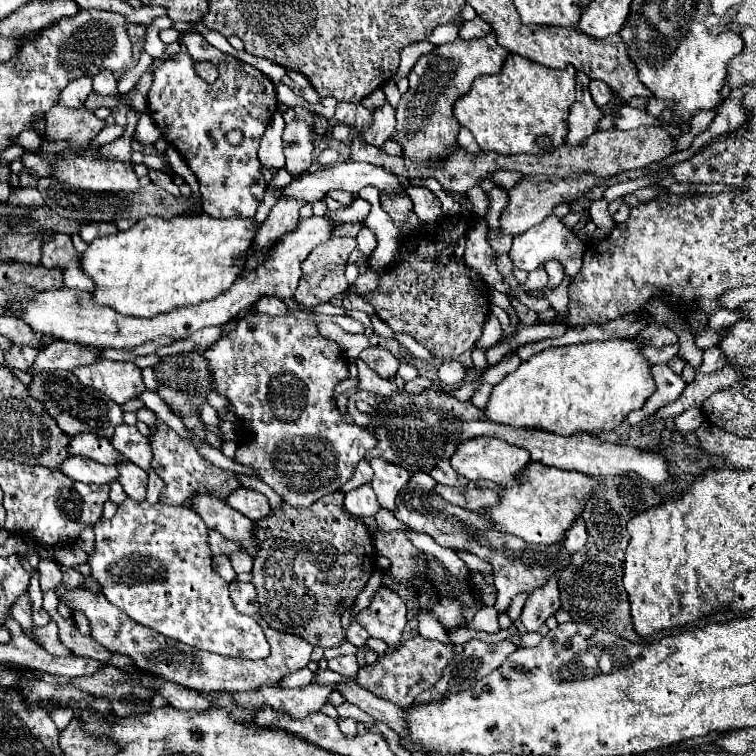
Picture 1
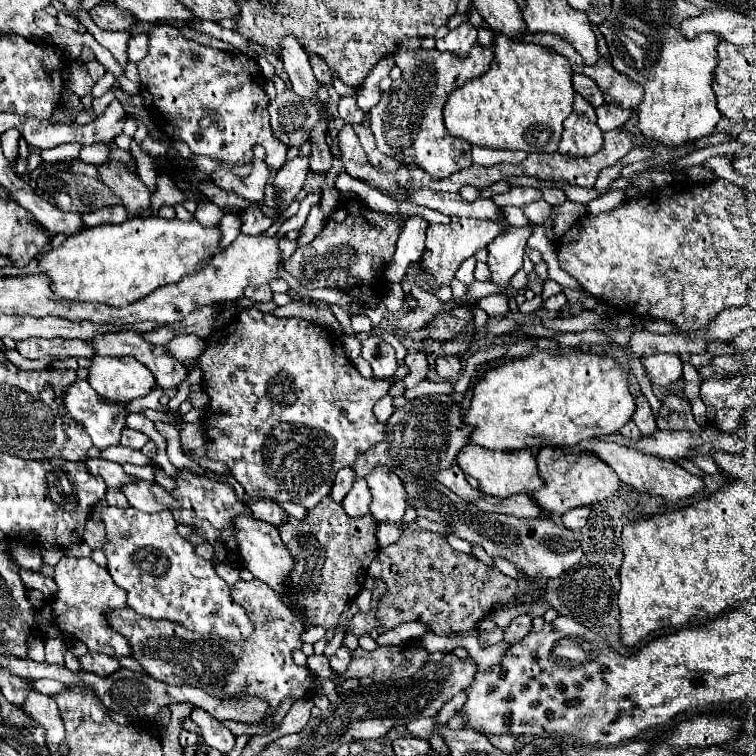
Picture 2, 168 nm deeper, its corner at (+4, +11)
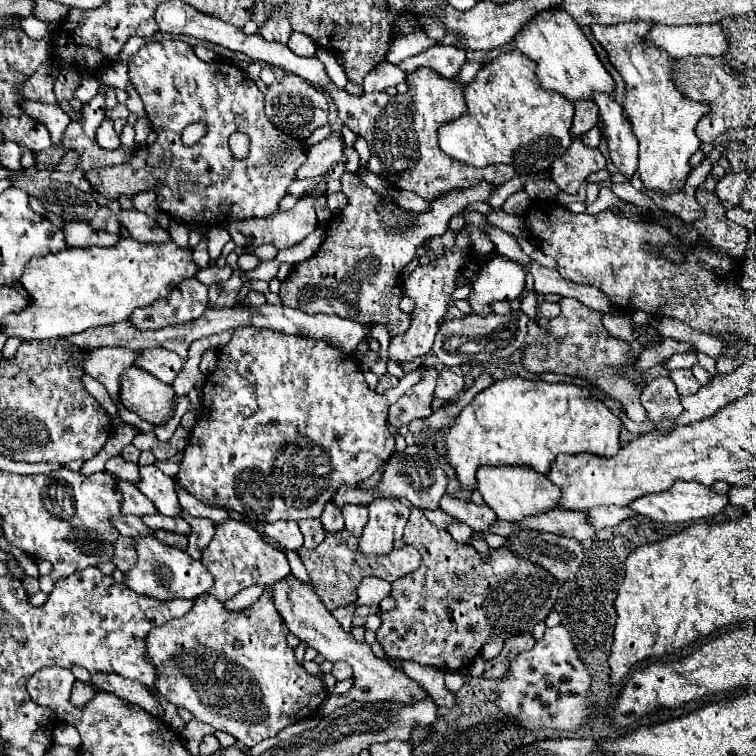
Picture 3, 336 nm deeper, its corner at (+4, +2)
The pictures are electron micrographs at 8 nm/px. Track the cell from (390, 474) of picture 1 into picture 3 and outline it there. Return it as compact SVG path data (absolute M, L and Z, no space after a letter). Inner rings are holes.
M379 497L367 507L369 521L359 539L359 549L365 555L385 555L393 549L393 541L403 537L403 527L409 519L409 507L397 497Z

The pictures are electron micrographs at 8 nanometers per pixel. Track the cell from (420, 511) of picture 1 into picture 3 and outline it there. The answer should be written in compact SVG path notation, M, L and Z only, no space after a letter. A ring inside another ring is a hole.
M515 531L505 537L503 547L517 557L523 557L533 565L539 565L545 571L553 573L553 577L559 581L573 579L583 559L581 543L555 533Z

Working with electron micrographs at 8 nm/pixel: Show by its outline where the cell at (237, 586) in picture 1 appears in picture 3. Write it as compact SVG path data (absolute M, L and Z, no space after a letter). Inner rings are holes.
M269 591L241 611L229 611L215 597L201 595L185 617L171 619L149 631L145 637L145 657L157 671L157 691L175 707L191 711L195 719L233 735L245 747L253 747L263 739L275 737L283 727L315 715L327 695L321 681L295 661L293 649L287 645L287 633L289 629L277 613Z

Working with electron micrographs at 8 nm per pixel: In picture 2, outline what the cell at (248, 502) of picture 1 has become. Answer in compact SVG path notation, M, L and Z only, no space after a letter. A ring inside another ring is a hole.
M247 500L247 506L251 508L251 512L257 520L265 520L273 526L281 526L289 520L289 514L271 500Z

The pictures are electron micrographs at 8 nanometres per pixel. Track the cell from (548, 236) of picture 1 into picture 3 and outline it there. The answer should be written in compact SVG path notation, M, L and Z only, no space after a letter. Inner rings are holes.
M493 255L473 281L473 295L469 303L477 315L489 315L491 301L513 301L525 289L525 271L505 255Z

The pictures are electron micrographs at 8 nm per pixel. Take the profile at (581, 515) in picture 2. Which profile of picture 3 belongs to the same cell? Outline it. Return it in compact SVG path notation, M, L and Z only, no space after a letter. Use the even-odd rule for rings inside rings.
M599 505L599 507L593 507L589 511L585 511L587 519L589 519L589 525L597 527L597 529L603 529L603 527L611 527L611 525L617 525L619 521L627 519L627 517L633 517L633 511L629 507L613 507L613 505Z

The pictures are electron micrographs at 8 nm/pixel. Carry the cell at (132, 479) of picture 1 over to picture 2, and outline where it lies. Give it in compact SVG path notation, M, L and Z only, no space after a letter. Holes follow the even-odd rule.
M145 480L123 486L123 494L127 496L129 504L141 512L161 512L173 510L177 506L177 500L165 488Z

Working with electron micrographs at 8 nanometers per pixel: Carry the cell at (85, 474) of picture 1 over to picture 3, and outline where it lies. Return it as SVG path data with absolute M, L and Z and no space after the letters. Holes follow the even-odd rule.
M119 481L117 483L117 493L121 493L123 503L121 503L121 513L123 515L147 515L155 513L155 505L129 481Z

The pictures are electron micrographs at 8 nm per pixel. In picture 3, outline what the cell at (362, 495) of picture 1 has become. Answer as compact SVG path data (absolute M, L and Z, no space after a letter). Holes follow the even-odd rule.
M345 505L343 517L345 517L345 529L353 537L361 537L361 531L367 523L367 507L365 505Z

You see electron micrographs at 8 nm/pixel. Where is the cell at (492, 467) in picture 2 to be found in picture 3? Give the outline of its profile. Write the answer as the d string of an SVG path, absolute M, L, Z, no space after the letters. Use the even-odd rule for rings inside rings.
M479 467L477 469L477 489L483 495L485 503L497 513L503 521L519 521L521 517L541 513L545 509L555 509L559 501L557 485L553 485L545 475L527 469L527 467Z

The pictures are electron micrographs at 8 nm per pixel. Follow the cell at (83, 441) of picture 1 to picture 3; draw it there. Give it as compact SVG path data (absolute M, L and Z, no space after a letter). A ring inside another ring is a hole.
M155 465L139 467L139 473L141 473L141 479L137 481L137 487L149 501L153 501L159 513L179 515L181 507L177 501L173 479L167 477L163 471L159 471Z

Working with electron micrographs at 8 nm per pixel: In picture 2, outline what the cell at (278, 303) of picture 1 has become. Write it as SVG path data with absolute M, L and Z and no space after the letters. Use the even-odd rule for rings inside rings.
M261 284L261 288L245 288L243 296L253 302L271 302L273 292L271 292L269 284Z

